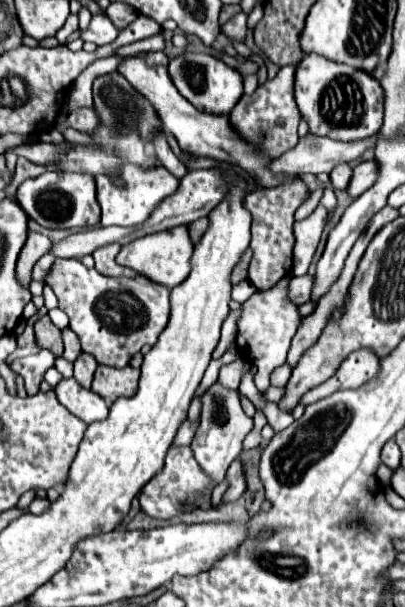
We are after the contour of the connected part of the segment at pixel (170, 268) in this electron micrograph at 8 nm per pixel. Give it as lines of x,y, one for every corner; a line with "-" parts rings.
176,226
166,232
156,232
156,234
132,240
132,244
122,246
122,250
116,256
116,262
144,274
154,282
174,288
190,274
190,256
192,256
192,240
188,234
188,226

